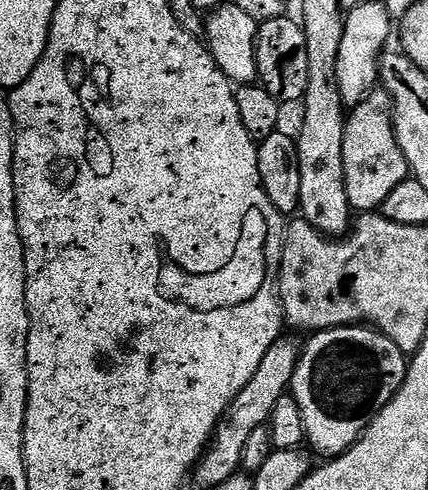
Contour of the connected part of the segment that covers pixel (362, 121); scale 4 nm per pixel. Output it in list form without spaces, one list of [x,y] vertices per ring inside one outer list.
[[[373,90],[358,107],[348,112],[343,133],[343,169],[349,206],[357,213],[376,212],[383,201],[387,201],[391,189],[410,178],[409,166],[397,145],[397,135],[393,132],[388,91]]]

